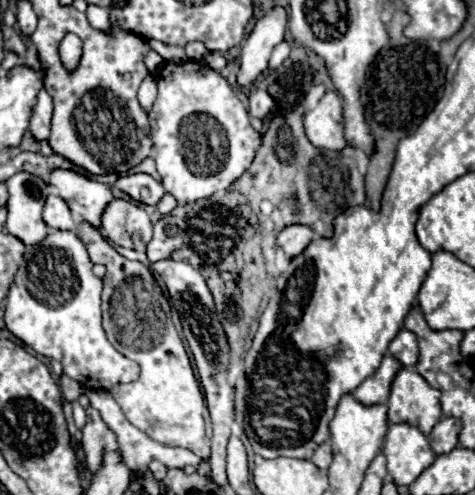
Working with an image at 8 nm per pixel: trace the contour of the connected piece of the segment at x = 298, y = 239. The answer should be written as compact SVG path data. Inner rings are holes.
M288 226L278 234L278 248L284 250L286 258L292 260L296 258L300 252L304 252L304 248L314 240L314 232L306 226Z

